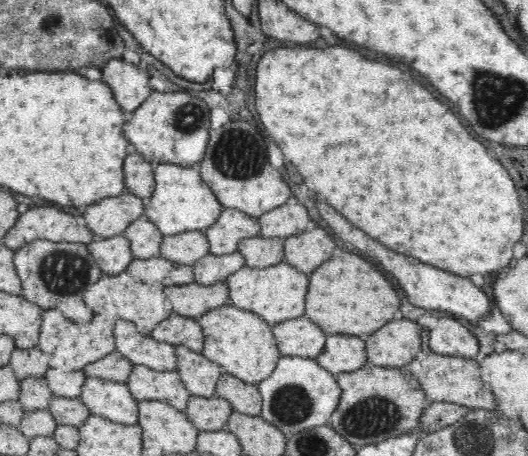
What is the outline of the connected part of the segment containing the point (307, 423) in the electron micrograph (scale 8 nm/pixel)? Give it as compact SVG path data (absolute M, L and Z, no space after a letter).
M281 355L274 372L255 386L262 395L260 416L267 423L278 427L287 437L295 432L328 425L342 394L335 375L322 368L315 358L304 356Z

